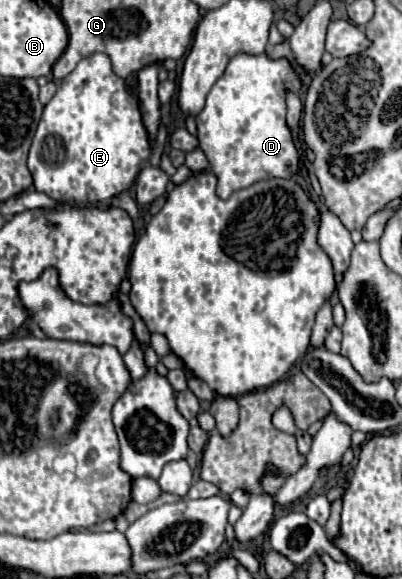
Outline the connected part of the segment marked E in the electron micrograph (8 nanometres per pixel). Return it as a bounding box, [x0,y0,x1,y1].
[28,54,150,204]

